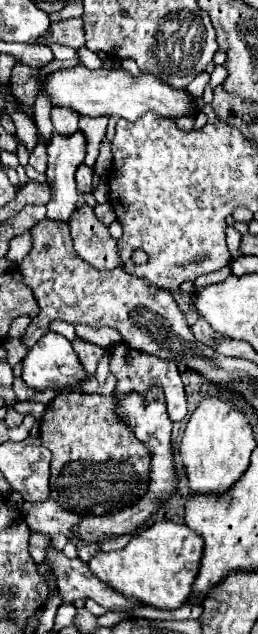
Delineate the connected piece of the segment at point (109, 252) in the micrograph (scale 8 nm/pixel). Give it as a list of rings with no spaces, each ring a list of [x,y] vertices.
[[[82,204],[68,220],[76,252],[98,270],[112,270],[120,266],[116,240],[110,238],[108,228],[96,218],[90,204]]]

